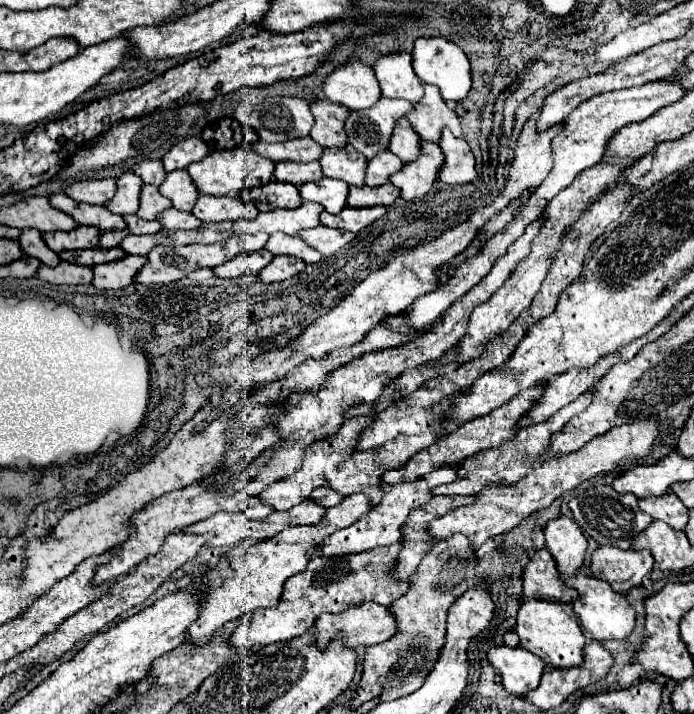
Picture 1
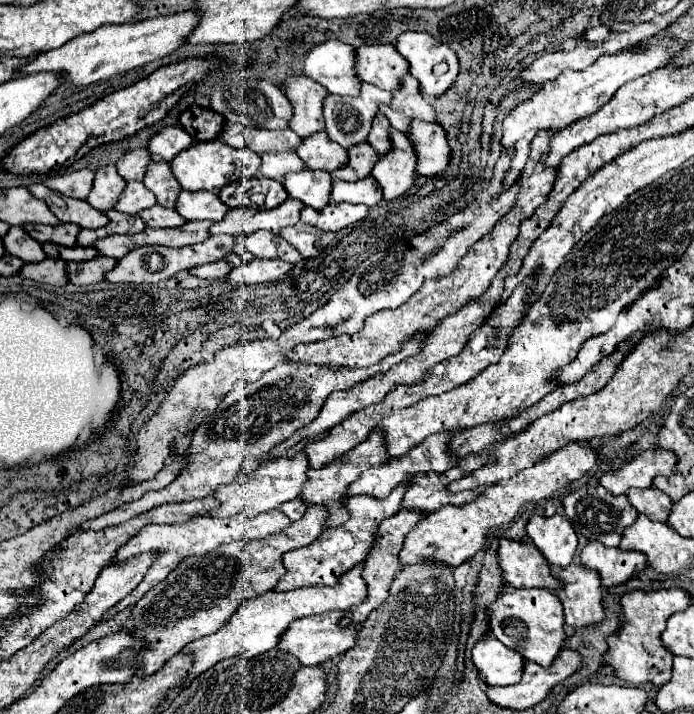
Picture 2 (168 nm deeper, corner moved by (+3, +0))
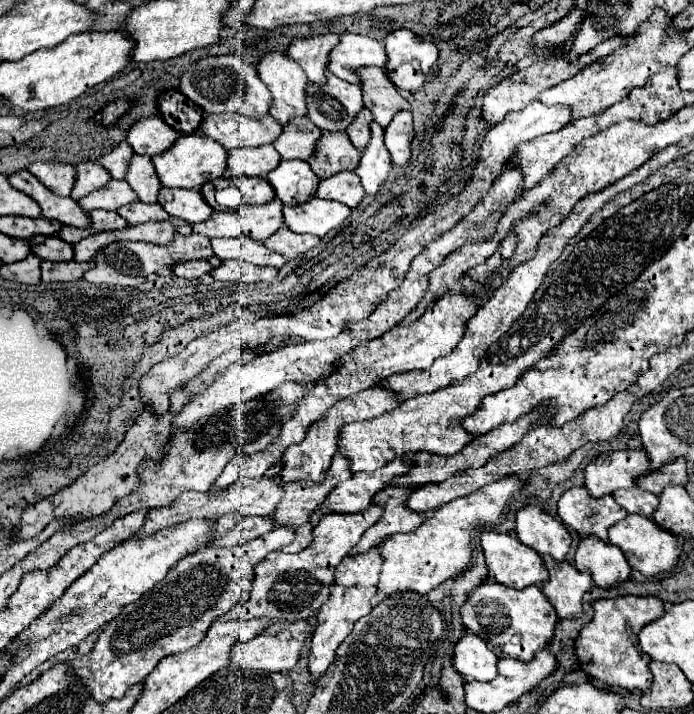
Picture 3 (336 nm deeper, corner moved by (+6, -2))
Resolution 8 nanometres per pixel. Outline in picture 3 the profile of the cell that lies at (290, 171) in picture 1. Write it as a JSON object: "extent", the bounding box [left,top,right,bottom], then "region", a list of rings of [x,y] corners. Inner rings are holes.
{"extent":[227,146,281,178],"region":[[[259,146],[259,148],[239,148],[229,152],[227,160],[227,174],[231,178],[239,176],[257,176],[265,178],[267,172],[275,170],[281,162],[281,156],[271,146]]]}

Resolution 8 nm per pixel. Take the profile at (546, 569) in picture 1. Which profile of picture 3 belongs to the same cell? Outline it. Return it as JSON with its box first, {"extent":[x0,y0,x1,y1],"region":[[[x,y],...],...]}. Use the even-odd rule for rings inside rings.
{"extent":[481,532,549,590],"region":[[[483,532],[481,546],[483,546],[487,568],[489,568],[489,578],[497,580],[499,584],[505,584],[515,590],[523,590],[531,584],[543,584],[545,580],[549,580],[549,572],[543,566],[541,556],[535,550],[531,550],[529,546],[525,546],[521,540],[517,540],[515,536],[497,534],[497,532]]]}

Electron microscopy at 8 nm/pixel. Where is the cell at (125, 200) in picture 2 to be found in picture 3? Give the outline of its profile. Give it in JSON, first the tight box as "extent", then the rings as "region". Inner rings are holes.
{"extent":[79,180,137,212],"region":[[[111,180],[107,186],[91,192],[87,198],[79,200],[79,206],[87,212],[97,210],[97,208],[119,210],[121,206],[127,206],[135,200],[137,200],[137,196],[125,180]]]}

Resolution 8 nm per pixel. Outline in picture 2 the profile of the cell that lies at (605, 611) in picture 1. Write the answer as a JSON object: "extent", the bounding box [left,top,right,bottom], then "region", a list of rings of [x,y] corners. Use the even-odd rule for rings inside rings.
{"extent":[552,564,604,628],"region":[[[570,564],[566,568],[554,566],[552,574],[562,584],[562,588],[554,590],[554,594],[564,606],[568,626],[584,628],[604,620],[602,586],[596,570]]]}

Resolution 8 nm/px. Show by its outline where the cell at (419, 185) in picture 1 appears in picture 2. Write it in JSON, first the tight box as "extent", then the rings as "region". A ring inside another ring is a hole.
{"extent":[372,128,416,200],"region":[[[390,128],[390,154],[378,158],[372,168],[372,178],[380,184],[382,196],[386,200],[398,198],[414,184],[414,168],[416,168],[416,154],[414,148],[404,132]]]}

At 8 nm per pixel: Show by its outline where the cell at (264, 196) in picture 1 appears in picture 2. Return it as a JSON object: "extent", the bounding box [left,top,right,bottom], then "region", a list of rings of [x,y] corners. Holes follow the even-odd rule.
{"extent":[248,178,288,208],"region":[[[250,178],[248,188],[250,188],[250,194],[252,192],[264,194],[264,198],[266,198],[264,208],[276,208],[278,204],[282,204],[288,198],[284,186],[276,180],[270,180],[270,178]]]}

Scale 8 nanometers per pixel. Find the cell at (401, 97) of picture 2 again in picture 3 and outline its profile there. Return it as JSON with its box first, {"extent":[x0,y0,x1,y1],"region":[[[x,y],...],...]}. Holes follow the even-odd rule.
{"extent":[363,68,411,128],"region":[[[363,68],[363,104],[373,112],[379,126],[387,128],[395,112],[411,110],[409,102],[401,96],[397,86],[389,80],[383,68]]]}

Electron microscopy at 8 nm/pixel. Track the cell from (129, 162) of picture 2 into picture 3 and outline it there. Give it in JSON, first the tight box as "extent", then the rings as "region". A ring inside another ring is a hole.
{"extent":[99,142,133,180],"region":[[[121,142],[119,146],[115,146],[109,154],[105,154],[99,164],[117,180],[123,180],[127,176],[129,170],[129,162],[133,156],[133,148],[127,142]]]}

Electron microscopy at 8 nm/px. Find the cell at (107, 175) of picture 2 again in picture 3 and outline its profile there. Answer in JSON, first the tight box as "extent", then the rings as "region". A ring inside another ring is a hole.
{"extent":[71,162,111,200],"region":[[[83,162],[77,166],[77,182],[71,198],[81,200],[97,188],[103,188],[111,180],[111,174],[97,162]]]}

